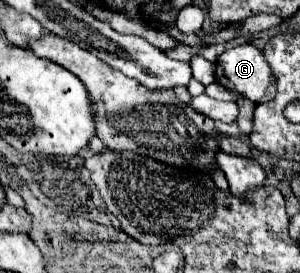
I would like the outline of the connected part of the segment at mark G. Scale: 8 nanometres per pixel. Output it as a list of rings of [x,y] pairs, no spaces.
[[[241,44],[225,50],[215,62],[215,80],[257,104],[269,102],[275,96],[271,84],[271,68],[263,58],[263,52],[253,44]]]

